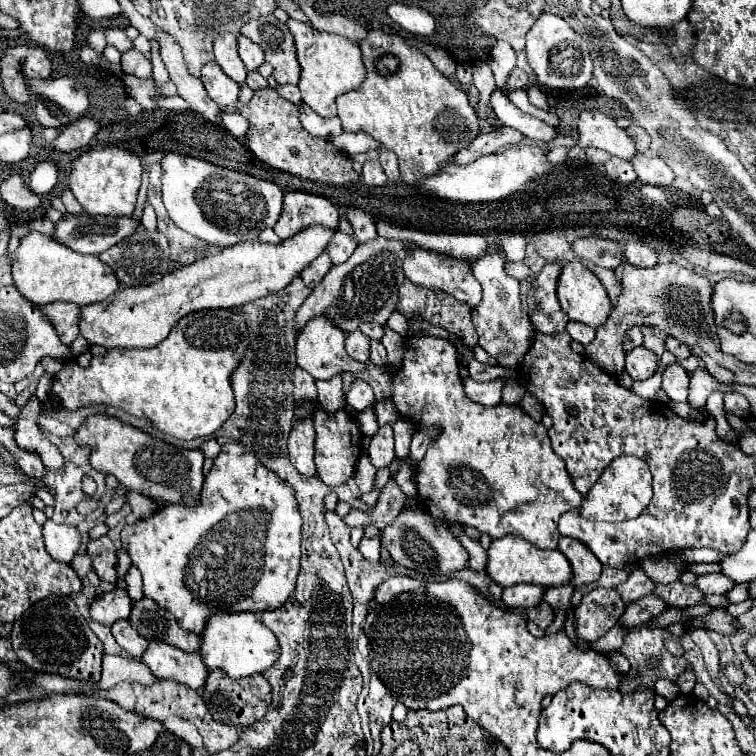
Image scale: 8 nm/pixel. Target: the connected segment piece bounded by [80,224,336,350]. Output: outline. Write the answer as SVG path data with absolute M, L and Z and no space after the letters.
M310 224L280 244L246 240L214 252L190 266L172 270L150 286L122 288L104 302L82 308L80 334L90 344L98 344L108 350L150 348L162 342L174 324L190 312L206 308L238 308L246 302L280 292L326 250L326 244L330 244L334 234L336 230L330 230L322 224Z

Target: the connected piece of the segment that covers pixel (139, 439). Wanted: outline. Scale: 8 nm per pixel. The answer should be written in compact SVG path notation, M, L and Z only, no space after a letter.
M92 414L74 434L78 444L88 444L92 448L90 464L102 474L112 474L120 484L132 492L140 492L150 498L162 498L166 504L194 506L204 482L204 456L200 450L186 450L166 444L132 424L124 424L114 416Z

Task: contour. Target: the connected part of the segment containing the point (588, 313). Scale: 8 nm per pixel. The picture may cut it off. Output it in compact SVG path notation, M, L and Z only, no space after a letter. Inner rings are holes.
M580 260L562 266L556 296L570 320L582 322L594 330L606 322L612 310L606 288Z

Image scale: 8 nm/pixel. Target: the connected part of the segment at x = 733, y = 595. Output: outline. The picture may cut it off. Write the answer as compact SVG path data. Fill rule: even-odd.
M736 584L736 586L728 592L728 600L730 600L730 604L734 604L734 602L742 602L742 600L746 600L746 598L750 598L750 594L746 592L746 584Z

